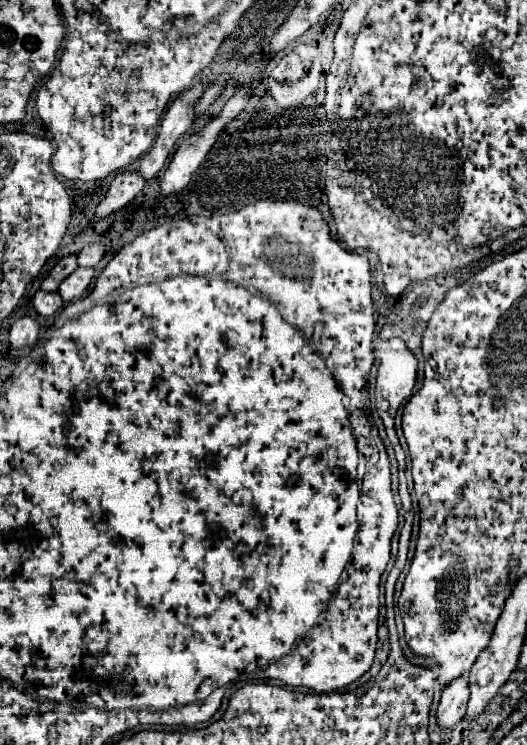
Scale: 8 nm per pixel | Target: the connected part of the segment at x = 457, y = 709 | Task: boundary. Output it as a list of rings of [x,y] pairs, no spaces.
[[[460,676],[458,680],[452,680],[450,684],[446,684],[446,688],[442,690],[440,704],[438,704],[438,724],[446,728],[460,722],[466,714],[468,698],[470,698],[468,676]]]

